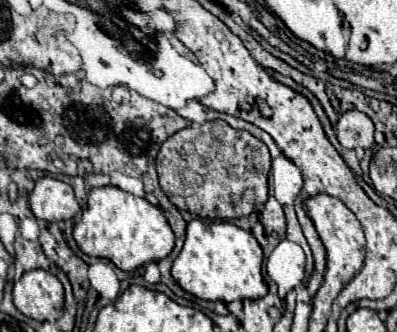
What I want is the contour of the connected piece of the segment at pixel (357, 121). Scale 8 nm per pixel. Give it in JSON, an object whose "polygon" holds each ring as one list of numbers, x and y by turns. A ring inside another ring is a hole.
{"polygon":[[349,111,343,113,339,117,339,123,335,127,337,131,337,139,345,149,371,149,375,145,373,133,373,121,369,121,369,117,365,117,365,113,357,113,357,111]]}

